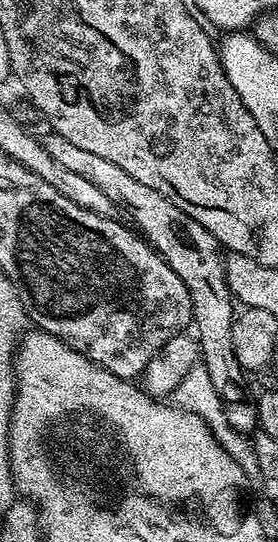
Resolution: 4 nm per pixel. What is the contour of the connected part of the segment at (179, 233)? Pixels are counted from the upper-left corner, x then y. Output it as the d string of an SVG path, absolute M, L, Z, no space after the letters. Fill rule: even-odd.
M49 133L43 139L47 153L59 165L80 173L91 185L97 186L122 212L129 215L128 222L144 237L145 241L165 260L175 273L187 285L193 302L193 322L195 338L200 344L200 362L207 369L207 377L211 377L211 385L215 385L215 393L225 405L225 416L229 427L237 431L252 432L257 427L257 405L249 399L249 387L245 384L246 372L239 365L239 357L235 357L233 348L233 320L235 318L235 300L225 280L225 264L223 248L195 217L187 217L179 205L171 205L163 193L155 193L155 189L135 181L131 173L119 169L107 157L98 157L87 149L79 149L79 145L71 145L67 137Z

